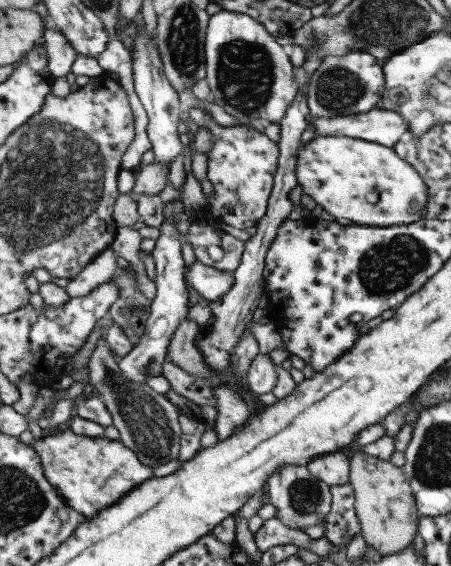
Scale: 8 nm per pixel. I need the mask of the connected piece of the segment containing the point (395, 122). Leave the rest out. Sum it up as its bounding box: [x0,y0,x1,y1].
[312,107,411,147]

